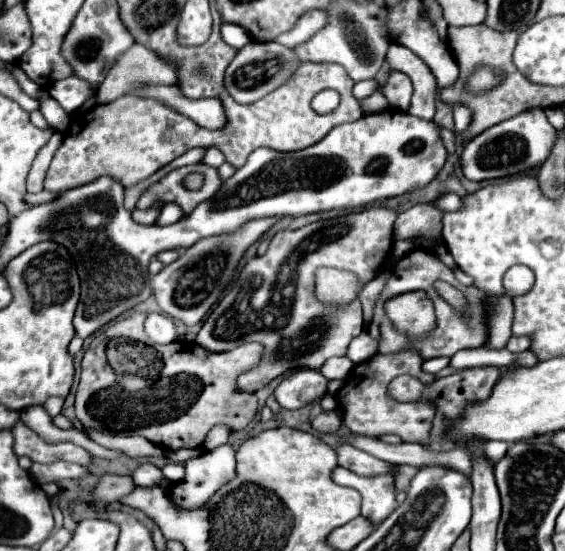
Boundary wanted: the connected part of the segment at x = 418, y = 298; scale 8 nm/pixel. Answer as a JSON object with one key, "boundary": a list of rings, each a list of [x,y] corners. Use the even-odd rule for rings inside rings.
{"boundary":[[[407,292],[391,298],[385,312],[393,326],[409,336],[421,336],[435,328],[433,304],[423,292]]]}

